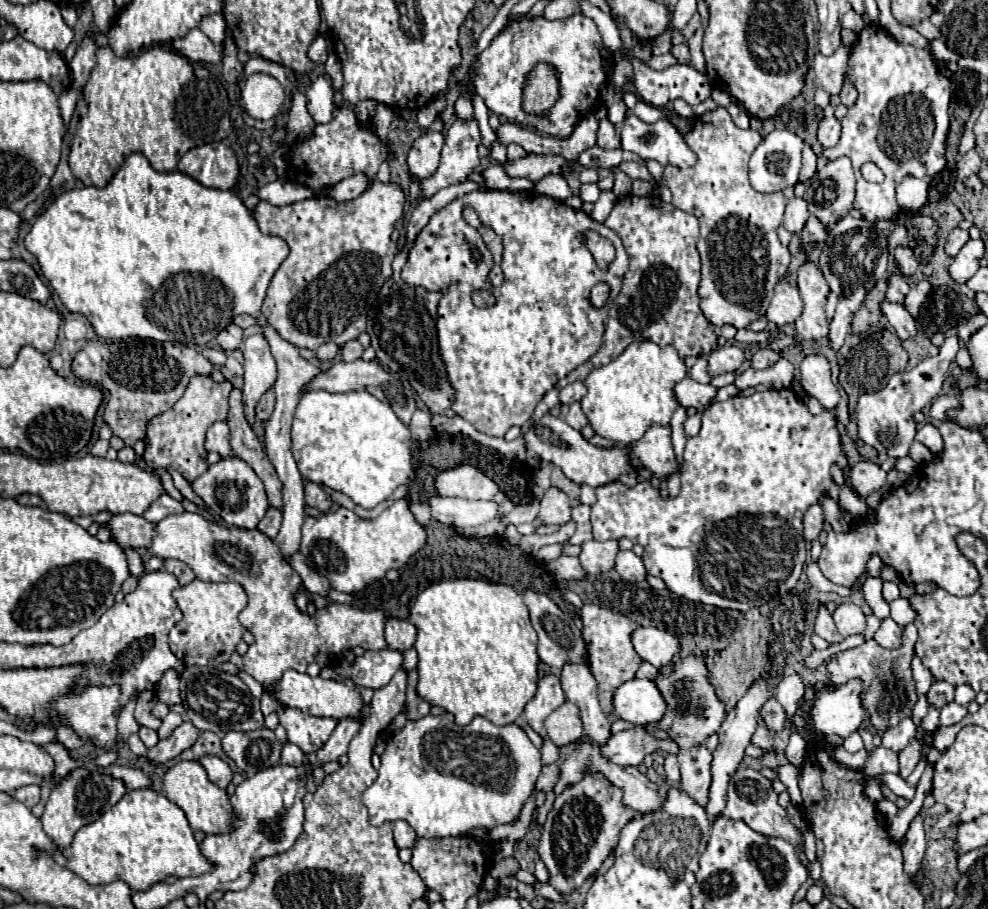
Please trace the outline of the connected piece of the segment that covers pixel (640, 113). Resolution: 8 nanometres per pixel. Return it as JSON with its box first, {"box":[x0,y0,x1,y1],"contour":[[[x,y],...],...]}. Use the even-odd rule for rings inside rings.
{"box":[634,100,664,122],"contour":[[[642,100],[636,104],[634,114],[636,114],[640,120],[644,120],[644,122],[658,122],[658,120],[664,118],[664,114],[660,112],[660,108],[656,108],[656,106],[652,106],[652,104],[646,104],[646,102],[642,102]]]}

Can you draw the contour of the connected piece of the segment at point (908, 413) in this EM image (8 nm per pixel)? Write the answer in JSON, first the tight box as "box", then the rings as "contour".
{"box":[856,336,958,460],"contour":[[[948,336],[944,344],[940,346],[940,352],[936,358],[926,358],[912,370],[894,374],[888,380],[888,386],[880,392],[862,394],[856,404],[856,424],[858,424],[858,436],[872,448],[878,450],[880,456],[900,460],[910,454],[910,446],[916,436],[916,424],[912,420],[912,414],[916,410],[922,410],[926,404],[930,404],[942,390],[944,376],[948,374],[948,366],[954,362],[958,352],[958,336]]]}

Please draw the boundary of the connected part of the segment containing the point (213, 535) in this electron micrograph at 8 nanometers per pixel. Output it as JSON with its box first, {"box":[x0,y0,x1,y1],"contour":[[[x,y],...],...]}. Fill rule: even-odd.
{"box":[148,512,384,690],"contour":[[[184,512],[178,516],[166,516],[156,524],[156,538],[152,538],[152,544],[148,546],[148,552],[158,558],[176,558],[192,568],[196,578],[206,582],[226,582],[234,580],[240,582],[242,588],[248,594],[248,606],[240,612],[240,622],[244,628],[248,628],[254,634],[254,644],[244,654],[244,672],[250,674],[254,680],[262,684],[264,690],[272,688],[284,674],[284,670],[296,670],[306,672],[308,664],[314,660],[316,652],[326,652],[330,658],[338,658],[342,650],[350,650],[354,646],[362,646],[364,650],[384,650],[384,612],[380,610],[358,610],[348,604],[336,604],[330,602],[328,608],[316,610],[316,616],[310,618],[308,614],[302,614],[294,604],[294,592],[298,590],[298,574],[292,570],[292,566],[282,560],[278,546],[260,530],[240,530],[240,528],[226,528],[220,524],[212,524],[200,514]]]}

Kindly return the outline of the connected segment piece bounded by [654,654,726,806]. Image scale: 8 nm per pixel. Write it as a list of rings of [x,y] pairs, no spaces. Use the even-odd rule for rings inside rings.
[[[690,654],[676,658],[668,666],[660,668],[660,676],[654,680],[666,702],[666,714],[658,722],[658,728],[666,732],[678,744],[678,762],[682,770],[682,790],[692,796],[698,804],[708,804],[708,786],[712,784],[712,752],[706,748],[706,738],[718,734],[724,718],[726,706],[720,702],[716,688],[708,678],[708,666],[704,654]]]

